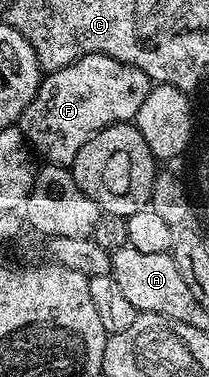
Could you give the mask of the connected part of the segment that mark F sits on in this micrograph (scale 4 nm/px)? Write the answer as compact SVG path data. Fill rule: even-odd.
M85 55L71 65L58 71L50 71L44 76L27 109L23 109L19 126L25 135L25 142L38 156L42 155L45 163L53 163L56 167L72 168L75 157L95 133L107 129L116 123L127 123L136 120L139 105L147 101L147 93L151 80L138 67L120 63L115 57L106 55Z

